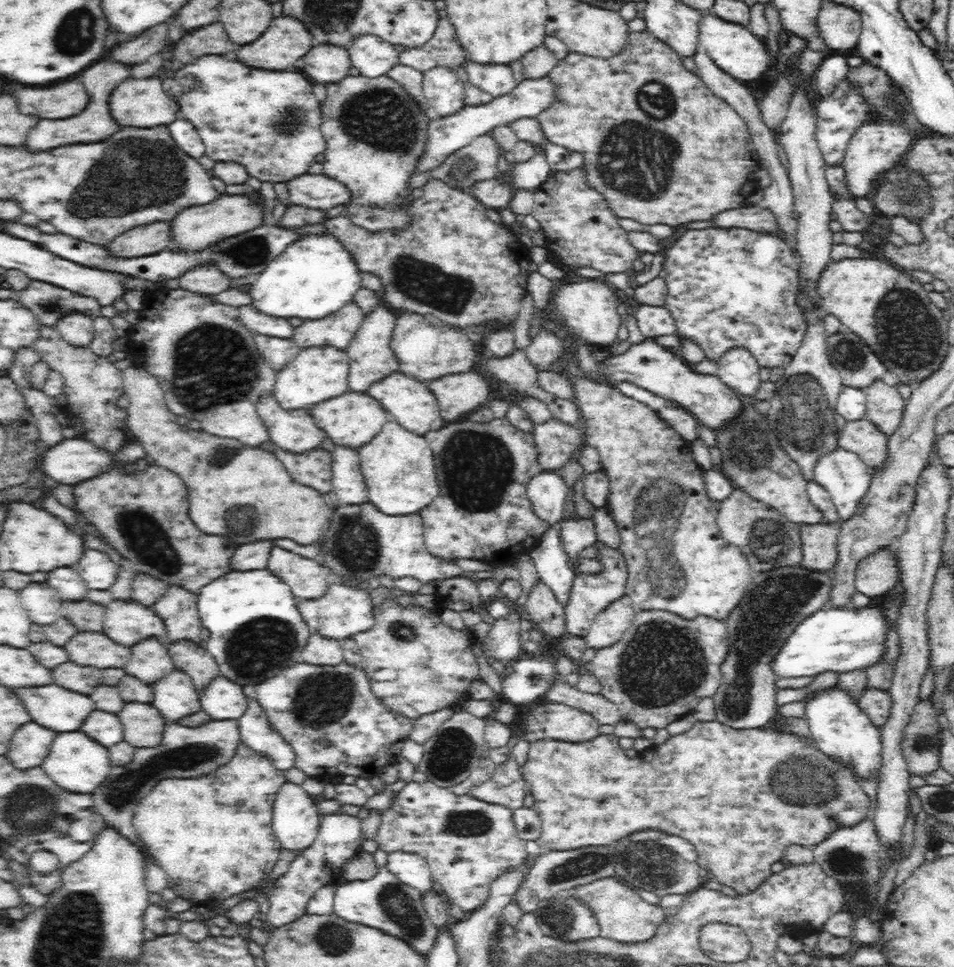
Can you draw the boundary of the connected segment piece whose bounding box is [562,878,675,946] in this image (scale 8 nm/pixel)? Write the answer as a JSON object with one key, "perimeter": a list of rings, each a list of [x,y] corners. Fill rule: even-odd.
{"perimeter":[[[603,878],[590,881],[588,884],[580,884],[562,897],[574,899],[574,902],[586,907],[598,924],[599,936],[620,943],[622,946],[640,946],[642,943],[656,939],[658,932],[666,924],[670,924],[670,920],[674,920],[675,915],[660,903],[648,903],[621,878]]]}

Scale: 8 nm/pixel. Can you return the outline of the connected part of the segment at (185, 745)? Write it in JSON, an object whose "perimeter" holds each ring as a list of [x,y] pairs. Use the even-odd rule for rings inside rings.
{"perimeter":[[[214,721],[201,727],[187,727],[181,723],[169,723],[163,732],[157,747],[148,750],[136,750],[132,762],[120,768],[112,768],[110,776],[98,790],[92,794],[95,812],[98,812],[106,828],[116,831],[126,842],[136,844],[138,834],[134,832],[134,814],[130,812],[132,802],[140,802],[162,778],[182,778],[182,776],[200,776],[206,772],[219,771],[222,764],[230,761],[234,746],[241,741],[236,721]]]}

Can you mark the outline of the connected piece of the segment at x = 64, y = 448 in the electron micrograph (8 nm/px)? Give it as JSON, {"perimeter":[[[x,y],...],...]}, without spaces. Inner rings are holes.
{"perimeter":[[[75,437],[47,445],[41,457],[39,469],[53,482],[66,486],[88,480],[110,466],[110,455],[98,452],[92,443]]]}

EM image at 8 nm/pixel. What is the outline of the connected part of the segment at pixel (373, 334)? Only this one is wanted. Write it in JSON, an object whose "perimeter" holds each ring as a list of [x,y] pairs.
{"perimeter":[[[379,307],[365,316],[365,322],[362,323],[353,342],[347,348],[349,372],[347,385],[349,392],[358,394],[366,393],[374,383],[384,380],[392,373],[399,372],[399,361],[394,358],[394,353],[390,348],[393,328],[396,317],[391,311],[384,307]]]}

